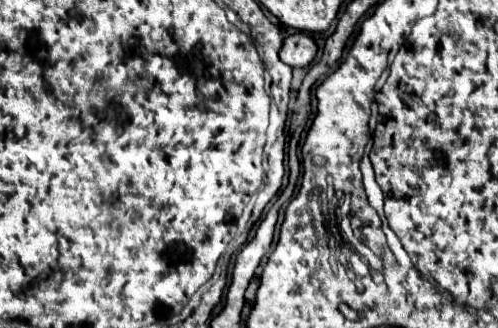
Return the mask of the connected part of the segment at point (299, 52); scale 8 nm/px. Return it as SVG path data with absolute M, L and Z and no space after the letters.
M295 33L285 37L283 47L279 51L279 57L289 67L309 67L315 55L317 55L317 43L305 33Z

